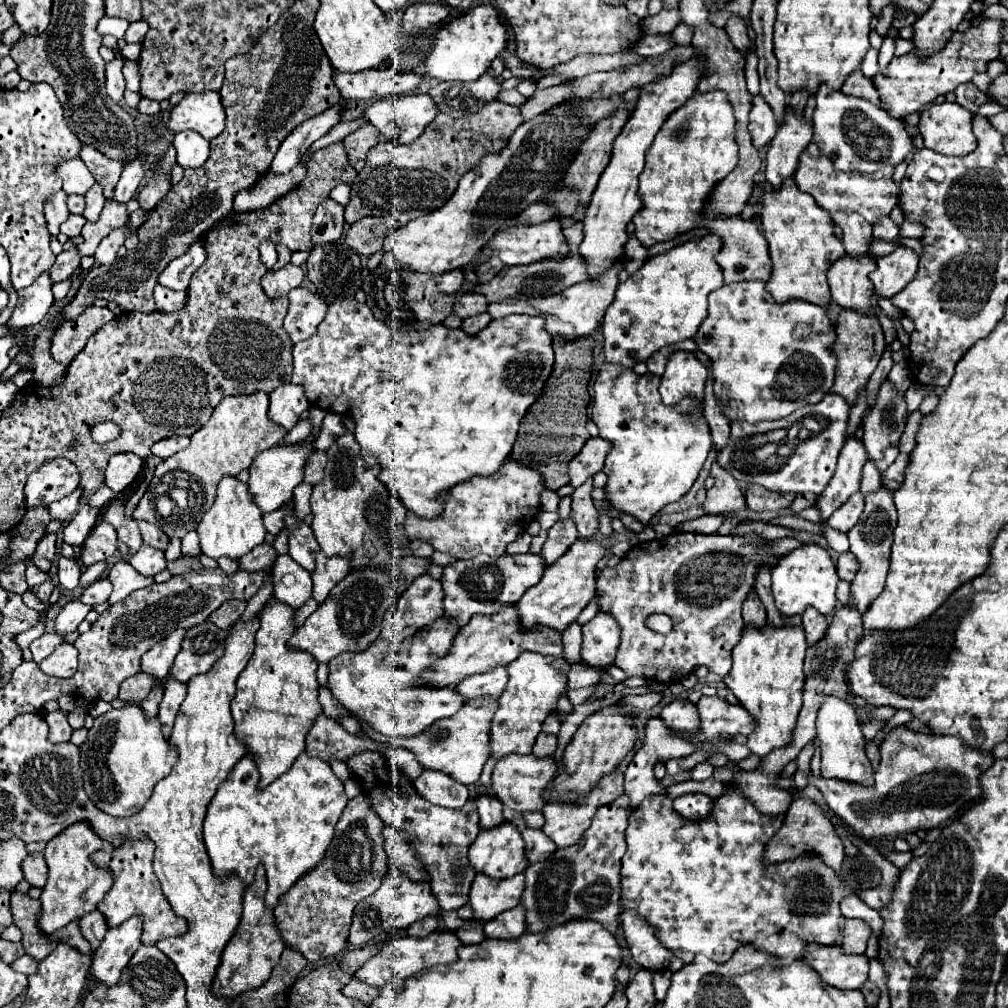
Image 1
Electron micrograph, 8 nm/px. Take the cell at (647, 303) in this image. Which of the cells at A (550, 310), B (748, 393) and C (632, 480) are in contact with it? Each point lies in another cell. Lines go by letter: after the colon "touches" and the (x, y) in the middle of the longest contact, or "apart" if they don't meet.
A: touches (610, 304)
B: touches (707, 308)
C: touches (619, 364)

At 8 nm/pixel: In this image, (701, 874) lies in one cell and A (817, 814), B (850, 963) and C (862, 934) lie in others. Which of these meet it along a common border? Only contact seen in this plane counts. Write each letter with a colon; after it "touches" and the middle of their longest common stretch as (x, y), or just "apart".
A: touches (792, 858)
B: touches (817, 944)
C: touches (840, 931)

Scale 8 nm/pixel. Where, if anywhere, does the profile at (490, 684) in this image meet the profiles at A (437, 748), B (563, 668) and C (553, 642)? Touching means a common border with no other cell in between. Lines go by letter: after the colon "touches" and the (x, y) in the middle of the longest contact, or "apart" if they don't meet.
A: touches (483, 696)
B: touches (506, 682)
C: touches (481, 673)

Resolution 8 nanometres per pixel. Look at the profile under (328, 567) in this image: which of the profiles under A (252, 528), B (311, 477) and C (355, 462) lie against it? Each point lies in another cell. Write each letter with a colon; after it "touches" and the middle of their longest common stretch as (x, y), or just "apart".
A: apart
B: apart
C: touches (338, 555)

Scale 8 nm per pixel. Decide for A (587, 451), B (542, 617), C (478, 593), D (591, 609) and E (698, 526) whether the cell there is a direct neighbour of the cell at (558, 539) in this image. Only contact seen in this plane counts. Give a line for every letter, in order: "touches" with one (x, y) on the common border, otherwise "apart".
A: apart
B: touches (564, 552)
C: touches (542, 559)
D: apart
E: apart

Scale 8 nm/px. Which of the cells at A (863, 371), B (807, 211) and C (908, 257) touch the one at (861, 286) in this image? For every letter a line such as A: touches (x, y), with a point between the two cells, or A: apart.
A: touches (858, 310)
B: touches (826, 276)
C: touches (870, 278)

